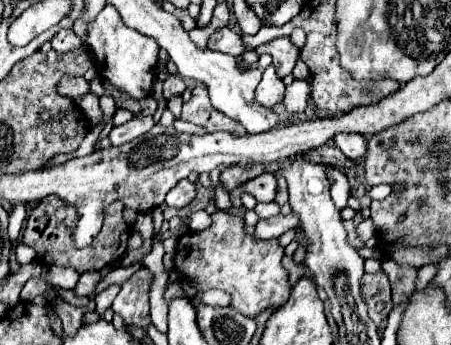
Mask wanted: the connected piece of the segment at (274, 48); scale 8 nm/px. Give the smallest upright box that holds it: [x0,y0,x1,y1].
[256,37,300,79]

